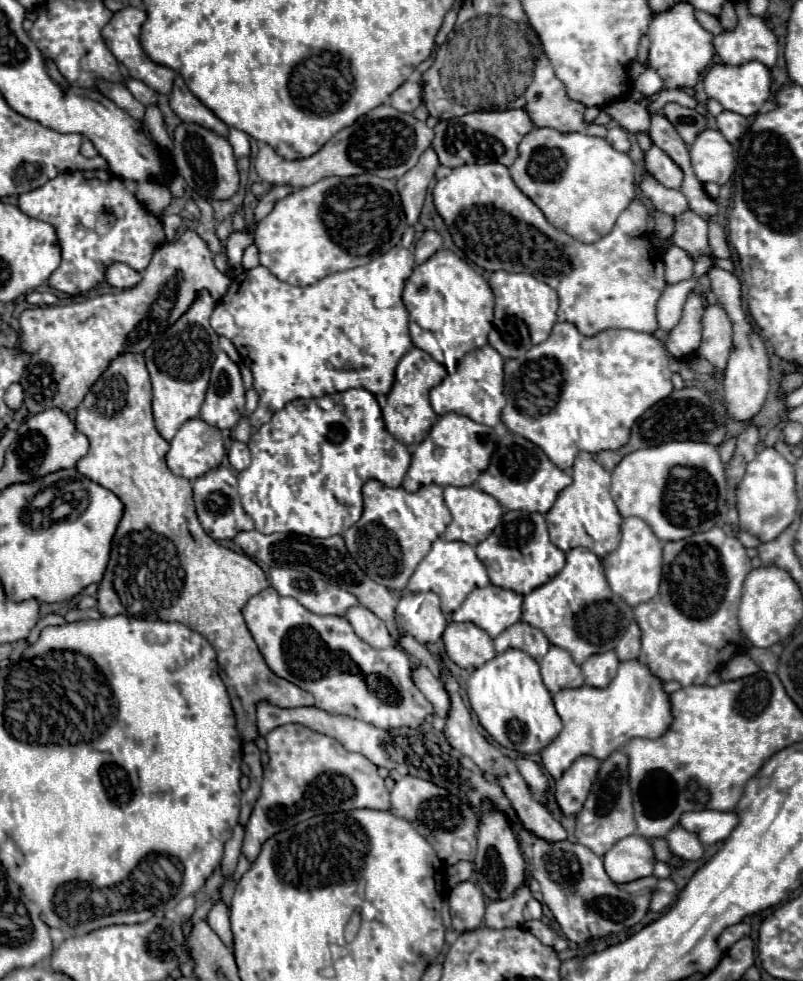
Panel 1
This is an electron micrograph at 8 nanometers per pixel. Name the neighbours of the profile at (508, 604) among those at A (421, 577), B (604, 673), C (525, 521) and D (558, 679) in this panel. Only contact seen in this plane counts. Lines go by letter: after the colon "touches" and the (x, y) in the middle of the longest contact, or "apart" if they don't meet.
A: touches (468, 595)
B: apart
C: touches (506, 588)
D: apart

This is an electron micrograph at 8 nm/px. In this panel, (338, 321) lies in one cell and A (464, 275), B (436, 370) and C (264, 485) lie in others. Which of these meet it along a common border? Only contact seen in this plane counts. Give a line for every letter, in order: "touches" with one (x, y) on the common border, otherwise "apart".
A: touches (406, 305)
B: touches (394, 369)
C: touches (317, 397)

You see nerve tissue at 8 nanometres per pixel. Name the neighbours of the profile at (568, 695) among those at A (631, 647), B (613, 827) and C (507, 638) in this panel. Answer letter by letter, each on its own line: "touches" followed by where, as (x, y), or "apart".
A: touches (628, 660)
B: touches (611, 752)
C: apart

